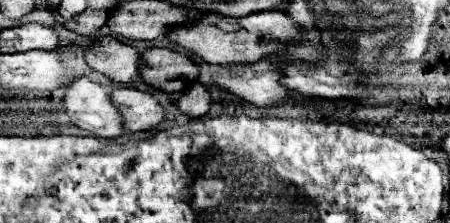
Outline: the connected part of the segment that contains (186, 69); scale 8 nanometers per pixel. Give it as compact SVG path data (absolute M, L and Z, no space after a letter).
M148 49L142 53L142 65L140 65L142 83L162 89L166 79L176 77L194 81L198 77L198 65L188 57L174 53L170 49Z

